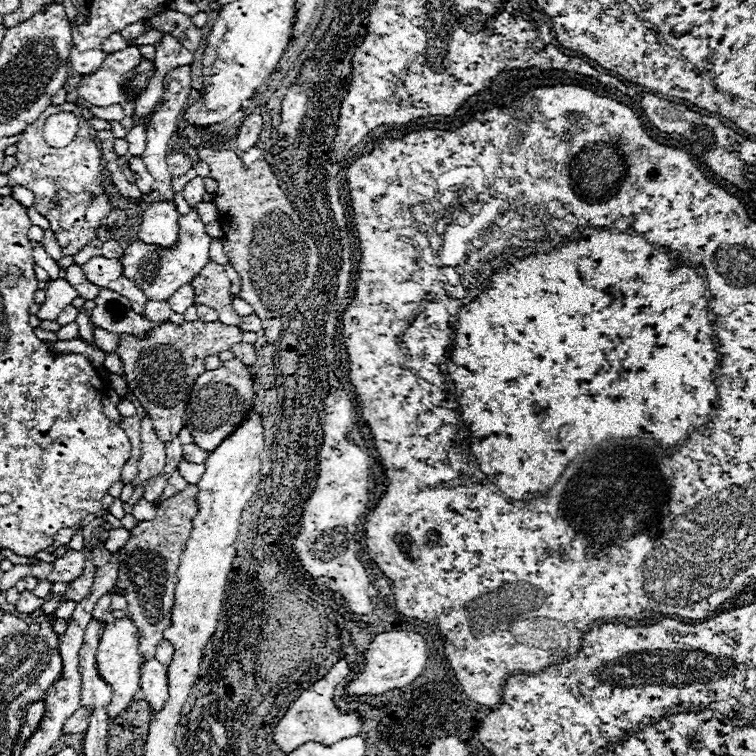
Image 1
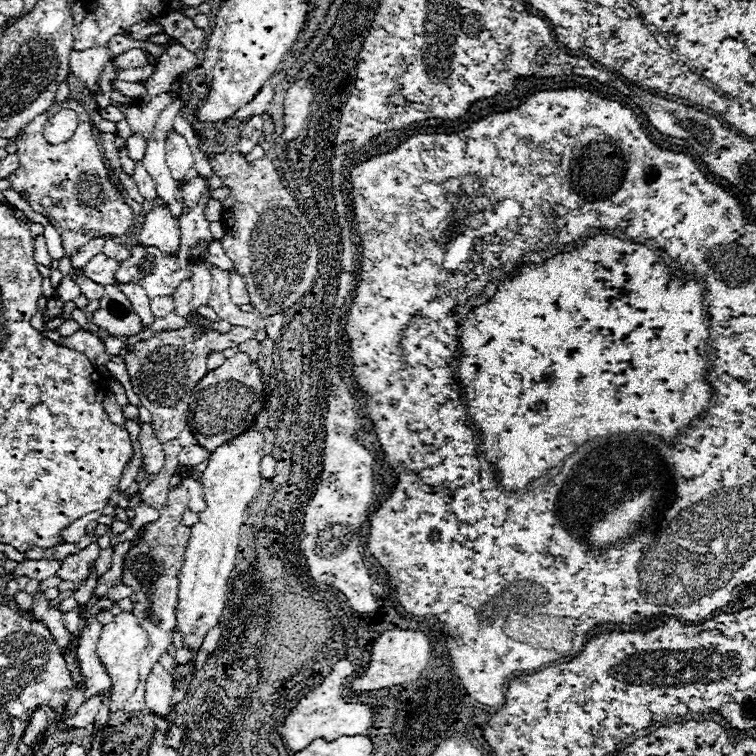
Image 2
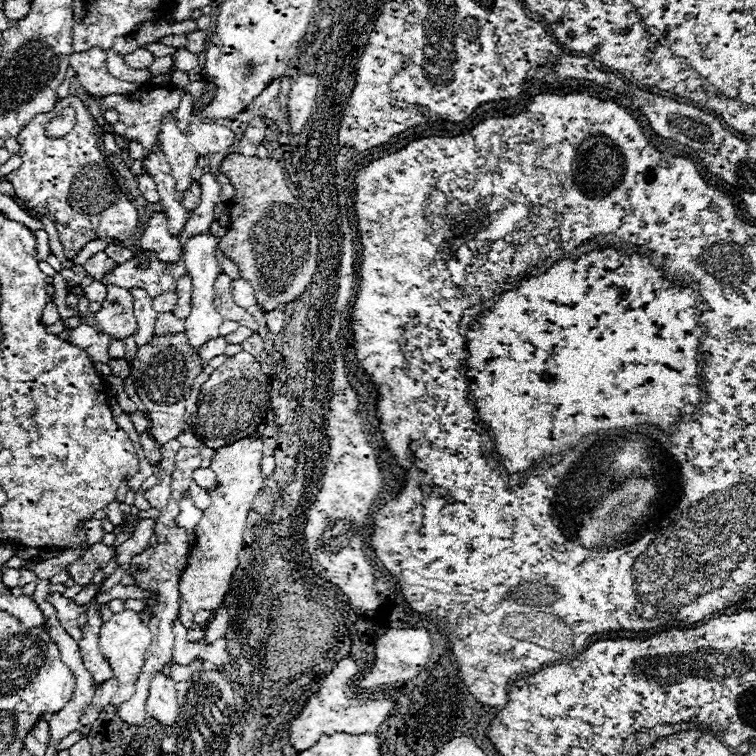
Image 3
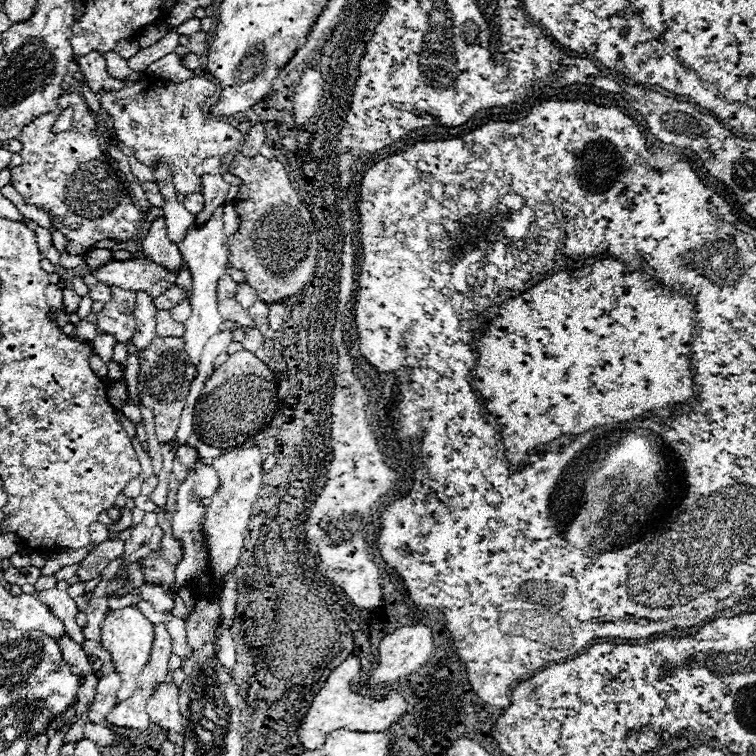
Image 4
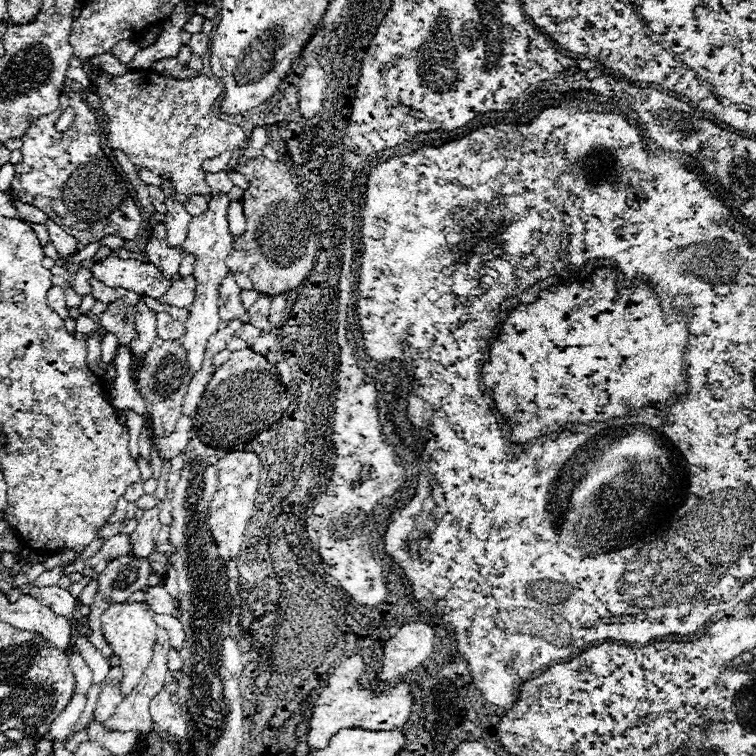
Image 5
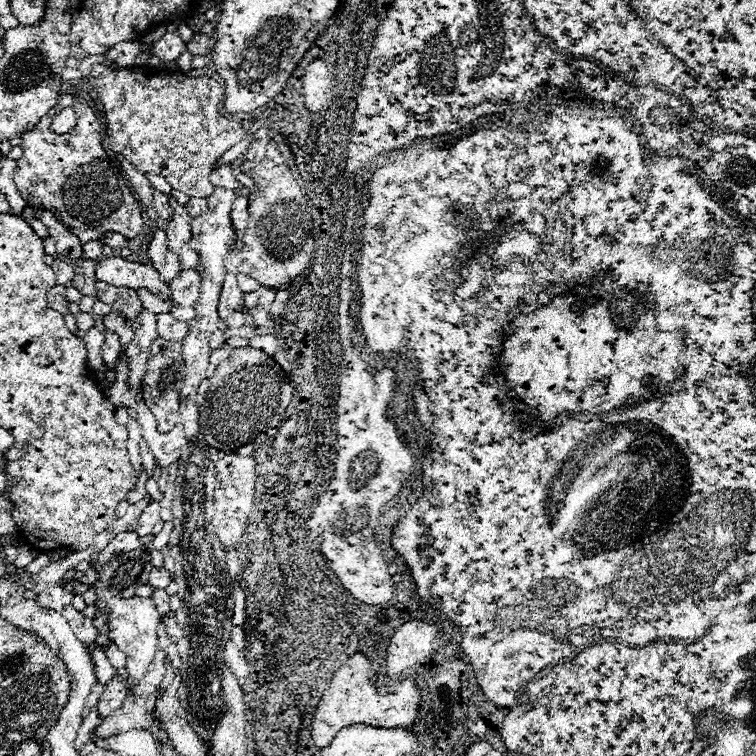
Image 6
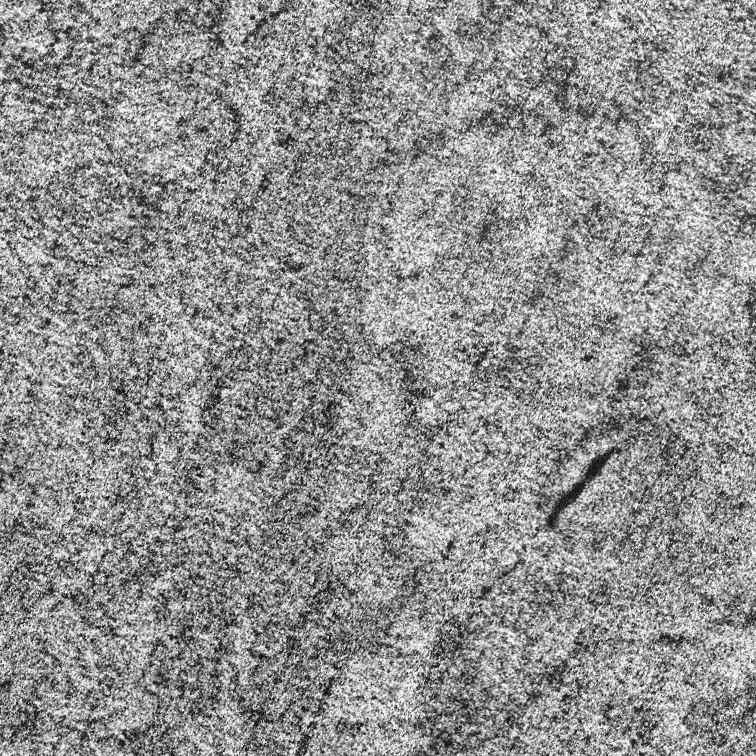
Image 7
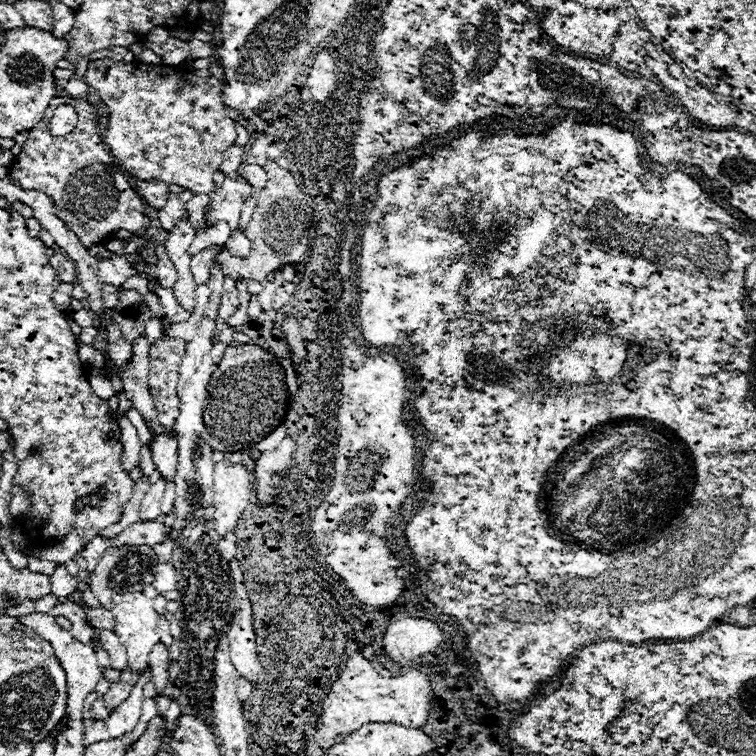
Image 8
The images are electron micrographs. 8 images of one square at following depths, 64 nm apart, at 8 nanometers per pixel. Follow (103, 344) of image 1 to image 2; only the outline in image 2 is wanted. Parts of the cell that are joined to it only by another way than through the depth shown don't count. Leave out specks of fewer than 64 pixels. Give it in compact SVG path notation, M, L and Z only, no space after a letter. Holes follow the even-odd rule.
M104 334L102 340L104 340L104 346L106 346L108 354L120 354L122 348L124 348L124 340L122 338L114 338L114 336L106 336Z

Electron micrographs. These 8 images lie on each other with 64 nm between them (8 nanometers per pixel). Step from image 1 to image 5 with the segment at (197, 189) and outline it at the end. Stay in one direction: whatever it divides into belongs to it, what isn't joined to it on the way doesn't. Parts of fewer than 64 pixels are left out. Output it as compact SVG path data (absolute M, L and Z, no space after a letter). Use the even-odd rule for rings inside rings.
M188 196L188 200L184 202L184 208L192 214L192 216L200 216L208 206L208 200L204 196Z

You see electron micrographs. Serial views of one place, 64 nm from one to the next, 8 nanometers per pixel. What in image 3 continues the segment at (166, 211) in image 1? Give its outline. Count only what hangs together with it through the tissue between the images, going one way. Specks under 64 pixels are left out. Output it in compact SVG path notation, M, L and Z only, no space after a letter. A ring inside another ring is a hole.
M154 212L140 238L140 248L150 250L162 262L178 262L182 258L182 244L168 232L168 220L164 212Z

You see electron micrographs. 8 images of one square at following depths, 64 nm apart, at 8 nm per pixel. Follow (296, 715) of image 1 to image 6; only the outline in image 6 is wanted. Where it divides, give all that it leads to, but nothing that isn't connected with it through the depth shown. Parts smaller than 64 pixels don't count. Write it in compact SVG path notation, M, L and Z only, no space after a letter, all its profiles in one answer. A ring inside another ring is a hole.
M364 654L350 656L332 676L330 686L326 688L322 700L316 706L314 712L314 724L312 724L312 742L316 748L326 748L332 738L338 734L338 730L352 726L352 724L366 724L374 728L408 728L414 722L420 692L412 678L404 678L400 682L394 682L392 688L386 688L386 694L378 692L378 688L370 682L370 662Z

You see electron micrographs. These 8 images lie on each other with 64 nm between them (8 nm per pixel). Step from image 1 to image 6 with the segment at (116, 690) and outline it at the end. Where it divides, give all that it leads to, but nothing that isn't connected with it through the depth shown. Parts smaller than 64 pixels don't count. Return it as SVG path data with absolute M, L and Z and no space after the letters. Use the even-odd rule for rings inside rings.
M132 596L132 598L110 598L108 600L108 638L116 644L120 652L126 654L126 670L128 670L130 688L134 688L142 680L142 676L146 674L156 654L158 624L160 624L160 614L150 598Z

